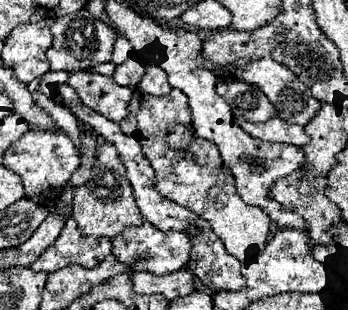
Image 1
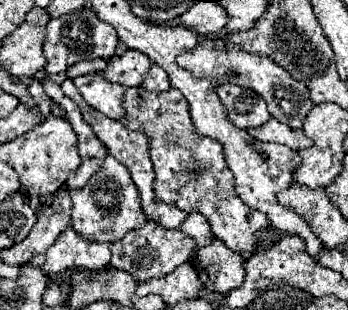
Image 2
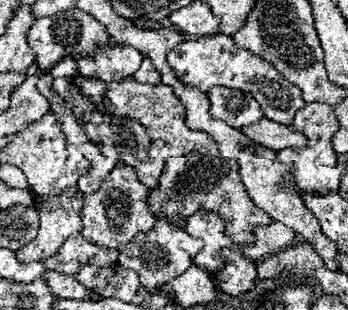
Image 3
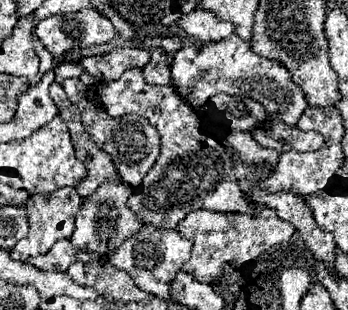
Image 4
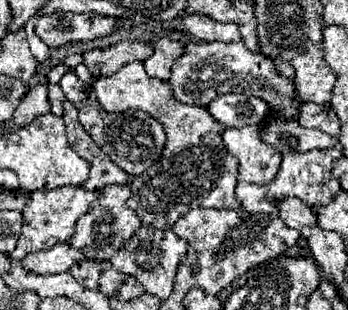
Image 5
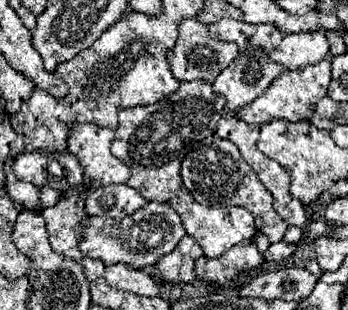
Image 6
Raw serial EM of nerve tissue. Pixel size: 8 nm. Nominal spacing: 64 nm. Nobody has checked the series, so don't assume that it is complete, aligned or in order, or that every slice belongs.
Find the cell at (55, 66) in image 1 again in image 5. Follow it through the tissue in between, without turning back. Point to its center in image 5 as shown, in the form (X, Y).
(55, 30)

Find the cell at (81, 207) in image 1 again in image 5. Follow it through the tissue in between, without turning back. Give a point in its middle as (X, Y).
(107, 225)

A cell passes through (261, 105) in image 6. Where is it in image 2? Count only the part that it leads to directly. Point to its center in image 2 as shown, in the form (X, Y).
(55, 213)

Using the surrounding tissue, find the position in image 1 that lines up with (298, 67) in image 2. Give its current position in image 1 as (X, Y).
(301, 68)

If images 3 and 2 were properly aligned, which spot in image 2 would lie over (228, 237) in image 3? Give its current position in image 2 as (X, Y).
(220, 235)

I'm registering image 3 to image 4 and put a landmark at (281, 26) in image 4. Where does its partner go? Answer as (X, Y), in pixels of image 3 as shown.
(272, 27)

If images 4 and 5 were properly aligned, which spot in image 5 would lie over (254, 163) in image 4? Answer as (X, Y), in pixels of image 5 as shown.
(254, 161)

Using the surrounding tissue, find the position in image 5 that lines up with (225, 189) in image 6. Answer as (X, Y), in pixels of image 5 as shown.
(120, 123)

